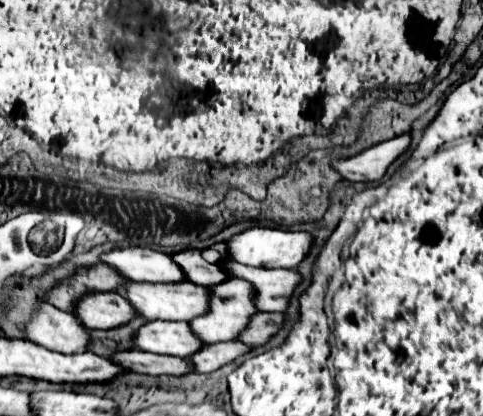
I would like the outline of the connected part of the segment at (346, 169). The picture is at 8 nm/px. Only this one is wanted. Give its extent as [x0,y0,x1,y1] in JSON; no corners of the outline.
[333,133,411,181]

